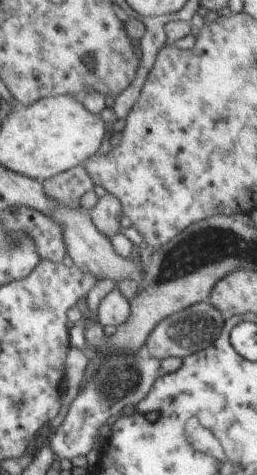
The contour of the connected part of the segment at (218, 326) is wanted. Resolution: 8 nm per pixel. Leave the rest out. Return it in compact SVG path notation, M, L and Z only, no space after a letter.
M208 297L206 301L194 303L178 313L162 319L146 340L146 349L152 359L164 360L170 357L184 359L200 349L209 347L218 339L225 324L225 318Z

